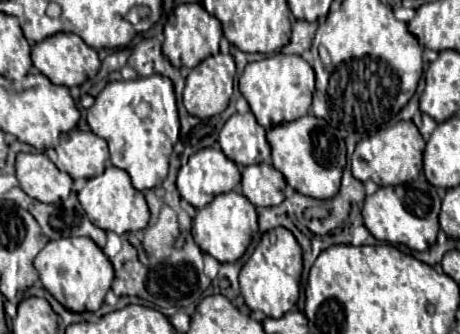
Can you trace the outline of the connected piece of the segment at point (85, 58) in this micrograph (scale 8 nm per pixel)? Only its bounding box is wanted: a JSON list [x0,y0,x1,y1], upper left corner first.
[32,32,100,88]

